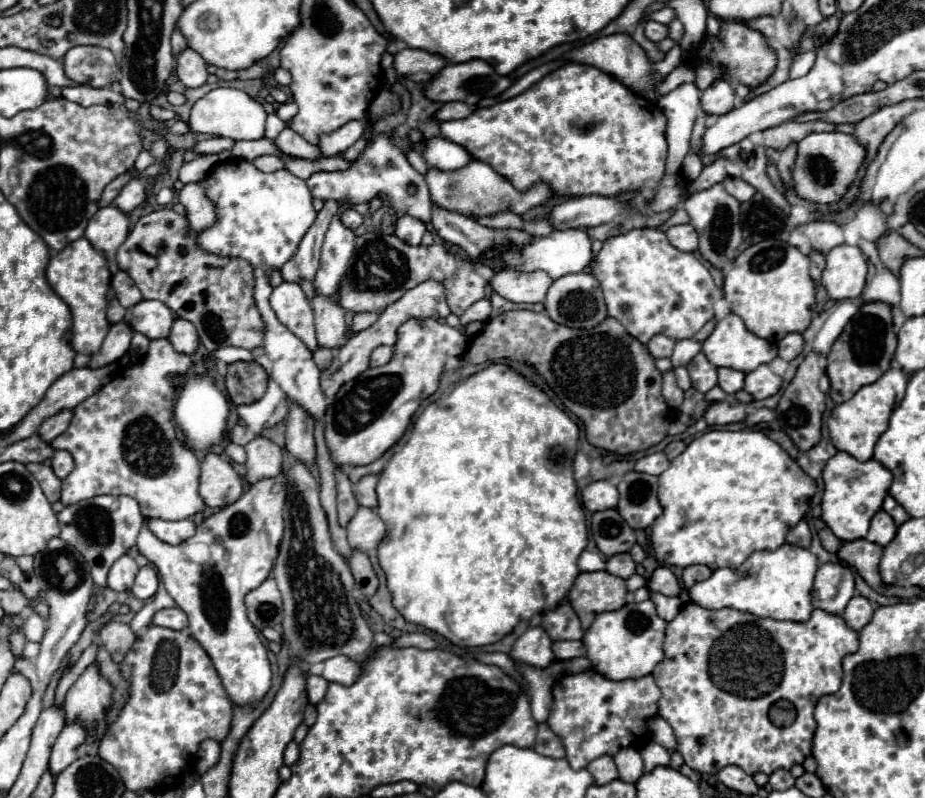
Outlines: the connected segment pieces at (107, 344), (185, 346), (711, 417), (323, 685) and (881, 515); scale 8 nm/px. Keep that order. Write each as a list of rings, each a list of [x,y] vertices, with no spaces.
[[[125,322],[113,324],[109,334],[103,340],[99,354],[91,354],[89,366],[107,366],[107,364],[119,360],[129,350],[131,336],[133,336],[133,328],[129,324],[125,324]]]
[[[175,318],[169,340],[171,340],[173,348],[181,354],[193,354],[197,350],[197,342],[199,342],[199,338],[195,334],[195,326],[183,318]]]
[[[737,400],[733,402],[711,402],[707,412],[705,412],[705,420],[709,426],[723,426],[723,424],[731,424],[731,422],[741,422],[745,420],[745,406]]]
[[[309,676],[307,678],[307,696],[309,696],[309,702],[311,704],[321,702],[325,692],[327,692],[327,686],[329,686],[329,682],[323,676]]]
[[[879,510],[871,520],[871,528],[869,528],[869,534],[865,536],[865,540],[875,542],[879,546],[887,546],[887,542],[891,542],[891,538],[895,538],[895,532],[897,532],[897,526],[895,526],[893,518],[885,510]]]

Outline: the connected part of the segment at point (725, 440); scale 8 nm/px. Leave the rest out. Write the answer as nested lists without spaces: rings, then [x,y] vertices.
[[[711,430],[695,438],[659,476],[659,502],[663,506],[663,514],[651,524],[651,546],[655,550],[655,558],[677,568],[705,564],[711,570],[737,570],[751,552],[783,546],[787,530],[797,526],[805,516],[815,492],[815,480],[807,476],[779,444],[763,432]]]

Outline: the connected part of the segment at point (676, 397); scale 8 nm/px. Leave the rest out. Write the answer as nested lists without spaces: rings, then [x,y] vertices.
[[[673,372],[663,374],[663,398],[671,408],[679,408],[683,402],[683,390],[677,386]]]

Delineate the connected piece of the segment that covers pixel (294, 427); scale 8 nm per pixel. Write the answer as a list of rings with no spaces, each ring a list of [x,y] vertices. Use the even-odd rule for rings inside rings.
[[[289,400],[289,414],[287,414],[287,428],[285,428],[285,450],[295,458],[309,464],[315,458],[315,438],[313,438],[313,424],[315,420],[307,410],[295,406]]]

